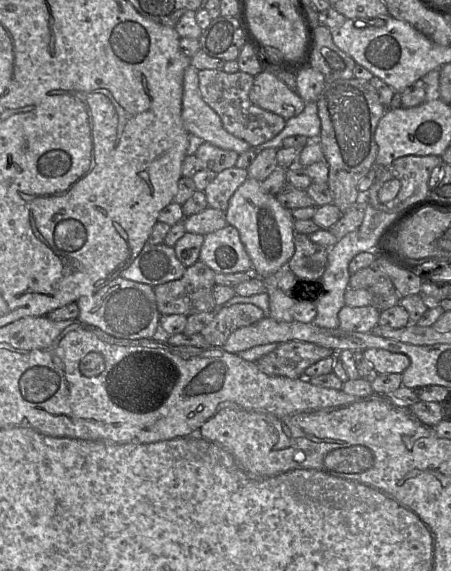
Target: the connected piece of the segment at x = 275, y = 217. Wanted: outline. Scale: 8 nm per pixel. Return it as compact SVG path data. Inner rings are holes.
M247 178L235 191L225 211L229 225L235 227L252 261L252 274L260 278L270 277L287 266L295 251L294 218L275 196L261 189L261 182Z

